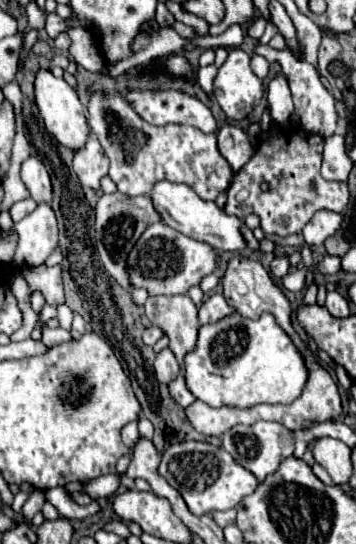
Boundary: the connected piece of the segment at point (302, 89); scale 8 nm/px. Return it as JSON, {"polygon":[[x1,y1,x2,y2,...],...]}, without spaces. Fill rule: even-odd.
{"polygon":[[256,44,254,52,260,54,260,56,264,56,268,62,278,62,282,66,284,76,290,78,290,90,292,90,292,98,294,98,294,106,296,106,296,120,298,120,298,124,302,128,306,128,306,132,314,132,314,134,318,134,322,138,332,136,334,130,336,130,338,114,336,114,336,106,334,106,334,96,322,84,318,70,312,64,308,64,308,62,296,60,290,54,290,50,282,50,280,52,280,50,270,48,268,44]]}

